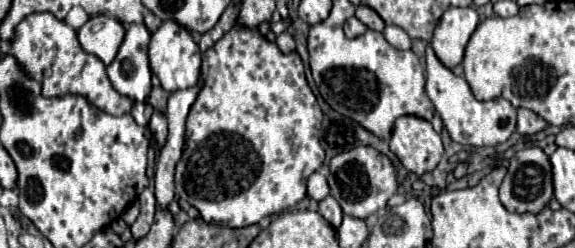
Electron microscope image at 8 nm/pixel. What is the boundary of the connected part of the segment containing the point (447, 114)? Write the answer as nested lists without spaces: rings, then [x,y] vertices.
[[[430,45],[426,47],[426,93],[434,103],[438,115],[442,117],[446,131],[456,143],[472,147],[488,147],[508,141],[510,135],[516,131],[514,105],[502,97],[490,101],[476,101],[466,79],[454,75],[448,67],[444,67]]]

